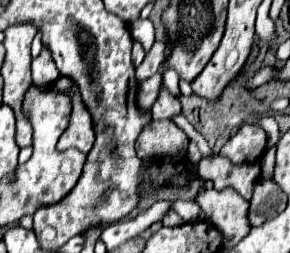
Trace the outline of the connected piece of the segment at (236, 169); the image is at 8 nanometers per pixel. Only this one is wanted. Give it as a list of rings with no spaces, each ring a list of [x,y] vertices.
[[[221,155],[203,157],[199,161],[199,177],[203,181],[213,181],[215,189],[233,187],[245,199],[251,199],[253,185],[259,179],[259,173],[261,173],[259,163],[235,165],[229,159],[223,159]]]

